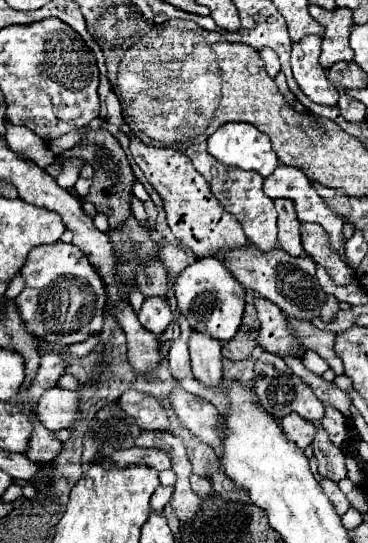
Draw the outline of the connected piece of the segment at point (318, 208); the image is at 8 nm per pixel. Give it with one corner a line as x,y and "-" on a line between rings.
280,165
280,169
276,169
276,173
268,179
264,179
264,193
270,197
270,199
290,199
296,207
296,217
300,223
318,223
322,225
328,235
330,235
330,243
332,243
332,249
338,249
340,257
346,259
344,255
344,241
342,241
342,225
340,225
340,217
324,203
324,199
316,193
316,189
312,187
312,183
308,181
308,177
300,171
300,169
294,169
294,167
288,167
288,165

